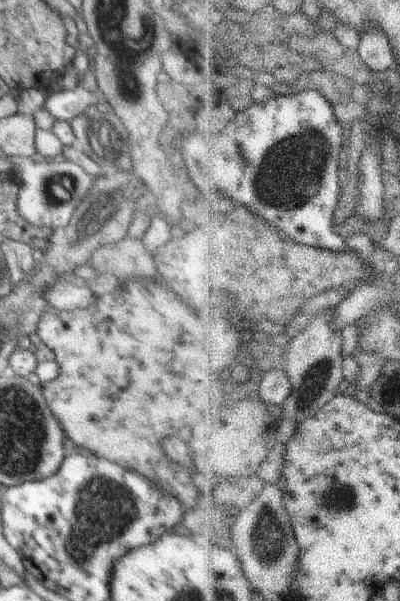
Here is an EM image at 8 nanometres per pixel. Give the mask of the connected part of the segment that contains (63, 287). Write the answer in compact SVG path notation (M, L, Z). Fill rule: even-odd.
M59 280L54 286L46 289L43 295L49 303L49 308L59 311L90 308L97 298L83 282L67 282Z

